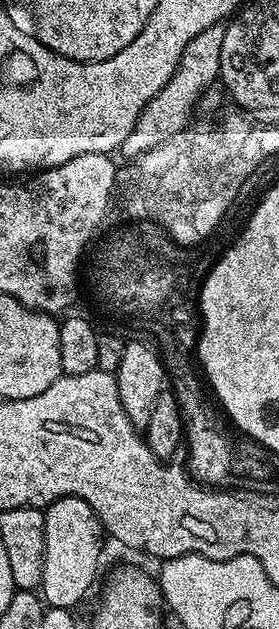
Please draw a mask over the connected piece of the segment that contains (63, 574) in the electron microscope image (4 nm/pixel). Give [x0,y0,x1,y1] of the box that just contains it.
[39,497,101,611]

